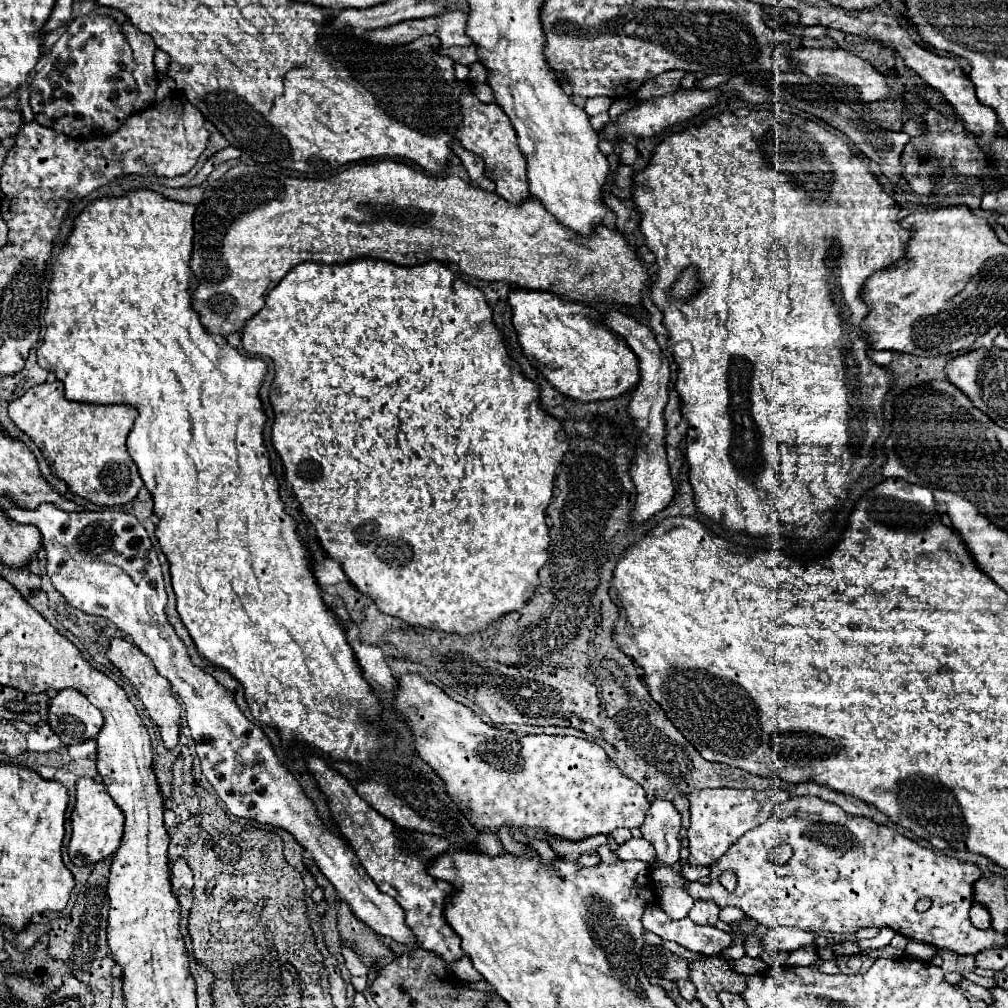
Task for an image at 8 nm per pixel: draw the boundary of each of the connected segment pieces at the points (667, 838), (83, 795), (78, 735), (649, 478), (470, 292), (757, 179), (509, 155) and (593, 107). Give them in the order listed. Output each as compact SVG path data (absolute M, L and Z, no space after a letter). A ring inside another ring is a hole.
M659 798L653 800L645 816L645 824L639 830L657 850L657 862L673 866L679 860L681 842L677 836L681 830L681 816L671 802Z
M93 778L77 780L77 800L71 812L71 842L69 842L69 858L75 866L93 866L103 858L113 856L119 848L123 836L123 812L107 794L105 784Z
M61 690L49 704L49 726L65 746L71 746L97 738L103 716L81 692Z
M611 310L605 318L605 324L613 332L625 338L629 348L639 358L639 366L641 366L641 378L633 390L633 400L629 404L629 414L633 416L637 432L641 432L641 452L637 452L637 460L633 460L633 482L637 484L637 508L633 512L633 520L641 524L643 520L661 512L675 496L667 454L665 454L665 420L663 420L663 408L667 404L667 388L669 388L669 362L663 356L655 340L655 334L647 326L639 324L635 318L625 316L617 310Z
M357 258L345 264L321 264L321 262L303 262L299 266L295 266L269 294L265 300L265 306L261 308L261 312L257 312L251 320L247 320L247 324L243 326L241 332L241 344L249 354L259 354L265 358L271 358L275 364L275 380L273 380L273 394L269 394L273 412L275 412L275 422L273 422L273 446L277 450L277 454L283 460L283 468L285 468L285 478L287 482L293 486L293 496L297 498L297 502L301 504L303 514L309 518L309 522L313 524L317 538L321 540L323 550L333 556L335 560L341 562L343 572L347 574L349 582L363 592L365 596L369 596L381 612L401 618L407 624L413 626L425 626L431 630L441 630L441 632L453 632L453 634L473 634L473 632L481 632L489 622L497 620L499 616L519 610L523 604L527 604L527 600L531 600L537 584L539 584L539 568L545 564L547 560L547 546L549 546L549 528L545 524L545 508L553 496L553 478L555 478L555 470L563 460L563 454L569 450L569 442L567 442L567 434L561 426L561 422L549 414L543 412L541 404L539 404L539 386L531 380L527 380L519 368L519 364L515 360L511 360L511 356L507 354L503 342L501 342L501 332L497 330L497 326L493 324L493 312L489 308L489 304L485 306L485 296L479 288L463 282L461 278L457 278L447 266L443 266L441 262L429 262L429 264L421 264L421 266L413 266L413 268L401 268L397 264L385 262L385 260L375 260L375 258Z
M763 108L763 110L753 110L749 112L749 116L745 118L739 118L735 116L733 112L721 112L713 118L707 118L703 120L701 124L697 126L689 126L687 130L683 132L673 132L669 134L663 142L659 142L651 154L651 160L649 164L643 168L643 170L637 170L633 174L633 202L635 202L635 208L639 210L641 214L641 222L639 222L639 230L645 234L645 244L649 246L649 250L655 252L657 256L657 272L655 272L655 280L651 282L651 300L655 302L655 306L663 312L663 326L667 328L669 332L669 350L671 354L675 356L675 362L679 364L679 380L675 384L675 390L681 398L681 412L683 416L687 418L687 438L685 438L685 458L691 466L689 470L689 484L695 492L695 506L701 514L713 518L715 522L719 522L723 528L727 530L733 530L733 532L749 532L753 536L774 536L775 534L782 534L785 532L787 536L799 536L799 538L819 538L823 532L827 532L827 526L831 522L831 516L833 516L833 506L837 502L837 496L847 496L847 490L851 488L851 484L855 480L859 480L861 472L867 468L867 464L873 460L873 444L877 440L877 436L881 434L881 402L889 390L889 386L893 384L893 378L889 374L889 370L885 370L883 366L877 366L871 362L867 350L869 350L869 344L861 338L859 334L859 324L861 320L867 316L869 312L869 306L865 306L865 302L861 300L861 284L867 280L867 276L871 276L873 272L889 266L893 260L897 260L897 256L903 254L903 246L907 244L909 240L909 230L901 228L899 220L897 220L897 214L899 214L899 204L883 192L881 184L875 180L875 176L867 170L867 166L863 164L863 160L859 156L853 154L853 150L849 148L847 142L843 142L839 136L831 134L829 130L821 128L817 122L813 120L805 120L797 114L791 114L791 112L781 112L781 110L769 110L769 108ZM687 266L695 266L699 270L699 280L701 280L701 290L695 292L695 296L687 302L673 302L669 300L667 296L667 288L673 286L673 282L677 280L677 276L681 274L681 270L685 270Z
M463 90L459 94L459 100L463 122L457 130L457 140L465 150L483 158L485 174L495 182L495 192L501 198L509 202L523 202L529 196L529 184L525 178L525 156L521 156L521 150L517 148L517 138L513 126L509 124L509 118L505 118L505 112L501 112L497 104L479 102L471 90Z
M593 98L593 100L587 100L585 102L585 112L589 116L595 116L595 114L601 114L601 112L607 112L611 106L611 100L605 100L605 98Z

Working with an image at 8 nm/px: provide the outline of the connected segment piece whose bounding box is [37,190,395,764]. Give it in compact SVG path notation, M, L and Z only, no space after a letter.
M133 190L123 196L97 198L89 202L81 214L75 218L73 232L67 238L65 248L53 262L53 274L47 292L47 310L45 310L45 338L37 348L37 364L49 372L55 372L57 380L65 386L65 398L75 402L91 402L91 404L129 404L139 410L135 420L135 430L131 430L127 438L127 448L131 458L135 460L139 474L145 482L145 488L153 494L155 514L159 516L159 526L155 528L155 536L159 548L169 560L171 582L177 596L177 612L187 626L199 654L209 662L229 670L245 688L245 698L251 708L251 714L257 722L269 724L279 730L283 740L283 748L289 748L293 740L307 742L323 752L327 752L335 760L353 760L357 764L365 764L371 754L379 752L379 746L395 742L395 734L385 734L377 716L381 714L381 706L377 696L371 692L369 684L363 680L359 664L351 646L347 644L345 630L339 626L333 612L321 600L317 580L311 572L311 552L305 542L297 534L297 522L283 510L283 502L279 500L277 480L269 468L269 456L263 442L263 426L267 416L263 412L263 404L259 400L259 388L267 374L267 364L253 356L239 354L233 346L227 344L223 336L215 336L203 330L199 322L199 314L191 308L191 292L189 292L189 256L193 250L193 212L195 206L181 204L165 198L153 190Z

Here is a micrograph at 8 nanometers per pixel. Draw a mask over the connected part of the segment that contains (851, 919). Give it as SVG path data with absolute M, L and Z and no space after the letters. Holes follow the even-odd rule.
M795 796L775 806L767 822L745 832L733 848L709 866L709 870L709 884L689 884L689 892L695 900L713 900L721 908L737 906L745 916L751 916L769 928L795 926L813 932L825 930L833 934L853 934L865 926L887 926L909 940L925 942L935 948L947 948L957 954L977 954L985 948L999 948L1007 944L1003 934L979 930L969 920L973 884L981 878L981 870L975 864L959 862L947 854L935 854L885 824L877 824L867 816L849 814L817 796ZM723 870L733 870L737 874L737 888L733 892L719 884L719 874ZM925 896L931 898L933 906L927 912L917 912L915 902Z

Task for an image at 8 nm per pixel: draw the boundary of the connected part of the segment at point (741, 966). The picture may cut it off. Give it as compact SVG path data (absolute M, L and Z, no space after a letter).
M744 955L738 960L729 960L729 965L735 972L745 974L746 976L754 975L763 972L767 968L767 964L759 958L751 958Z

